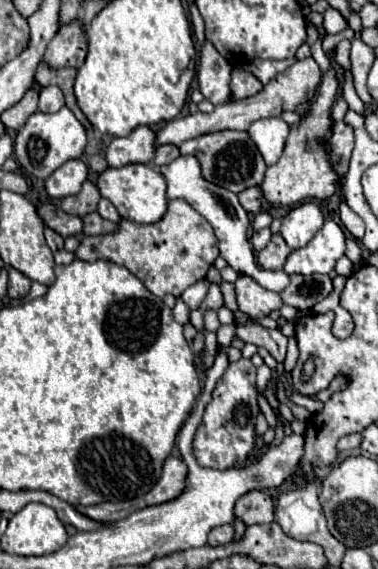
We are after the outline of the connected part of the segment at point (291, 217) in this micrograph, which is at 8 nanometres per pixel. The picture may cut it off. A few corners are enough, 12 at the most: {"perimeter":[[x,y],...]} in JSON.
{"perimeter":[[317,204],[293,208],[281,224],[291,250],[303,248],[323,226]]}

